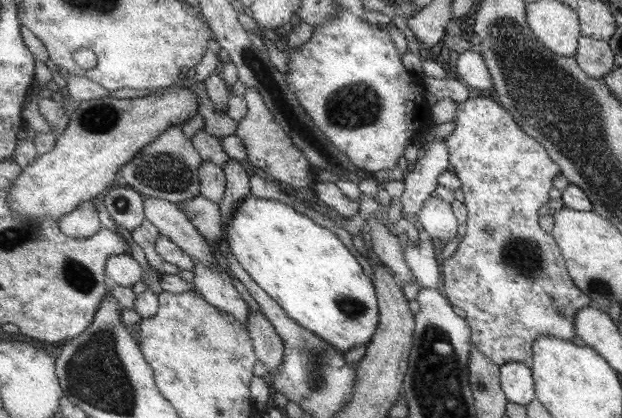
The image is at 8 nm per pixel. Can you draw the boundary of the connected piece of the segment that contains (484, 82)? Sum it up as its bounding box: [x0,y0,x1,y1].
[455,50,494,90]

